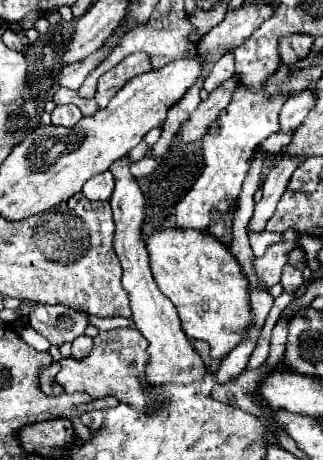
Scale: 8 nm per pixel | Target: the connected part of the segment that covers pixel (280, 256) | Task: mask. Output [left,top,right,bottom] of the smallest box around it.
[253,230,299,288]

